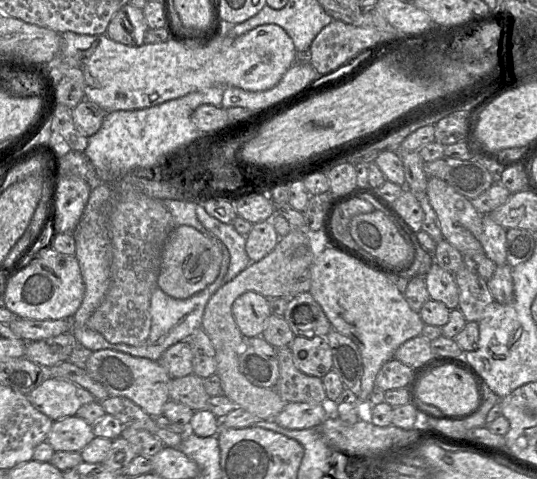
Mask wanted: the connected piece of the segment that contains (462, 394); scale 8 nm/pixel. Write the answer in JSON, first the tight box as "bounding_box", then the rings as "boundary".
{"bounding_box":[416,365,477,414],"boundary":[[[444,365],[425,374],[416,392],[423,405],[437,407],[447,414],[467,413],[477,402],[472,376],[453,365]]]}

